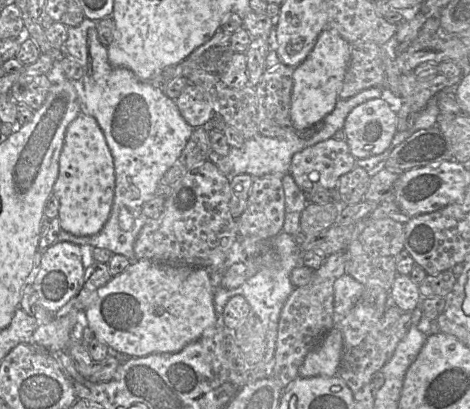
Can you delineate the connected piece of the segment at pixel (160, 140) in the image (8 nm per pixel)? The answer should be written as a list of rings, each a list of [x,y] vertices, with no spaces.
[[[85,18],[80,25],[68,28],[67,41],[61,51],[77,62],[83,70],[84,112],[97,120],[114,160],[116,177],[114,202],[110,217],[98,234],[77,237],[61,229],[58,241],[68,241],[79,246],[89,244],[94,248],[105,248],[113,254],[122,254],[133,261],[134,243],[146,224],[142,214],[143,205],[155,196],[161,179],[181,156],[194,128],[184,120],[175,101],[163,91],[148,81],[141,81],[129,69],[114,67],[110,64],[107,47],[103,46],[98,39],[97,24],[98,22]]]

